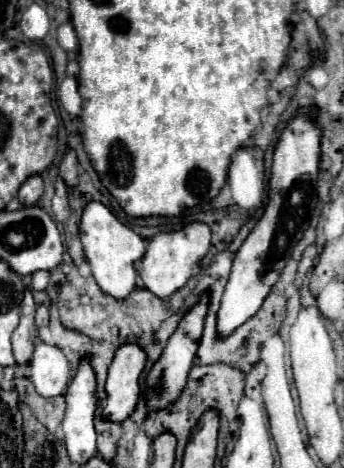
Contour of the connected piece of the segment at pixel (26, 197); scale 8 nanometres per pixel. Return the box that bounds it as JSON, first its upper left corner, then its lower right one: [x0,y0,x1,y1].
[18,174,44,206]

